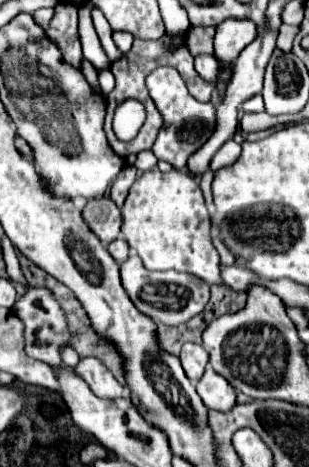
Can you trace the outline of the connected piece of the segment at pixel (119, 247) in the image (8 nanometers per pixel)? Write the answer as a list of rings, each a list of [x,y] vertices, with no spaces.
[[[118,237],[116,241],[112,241],[112,243],[108,245],[108,251],[110,251],[110,255],[112,255],[118,263],[122,263],[124,259],[128,259],[128,243],[126,243],[126,239],[124,239],[124,237]]]

